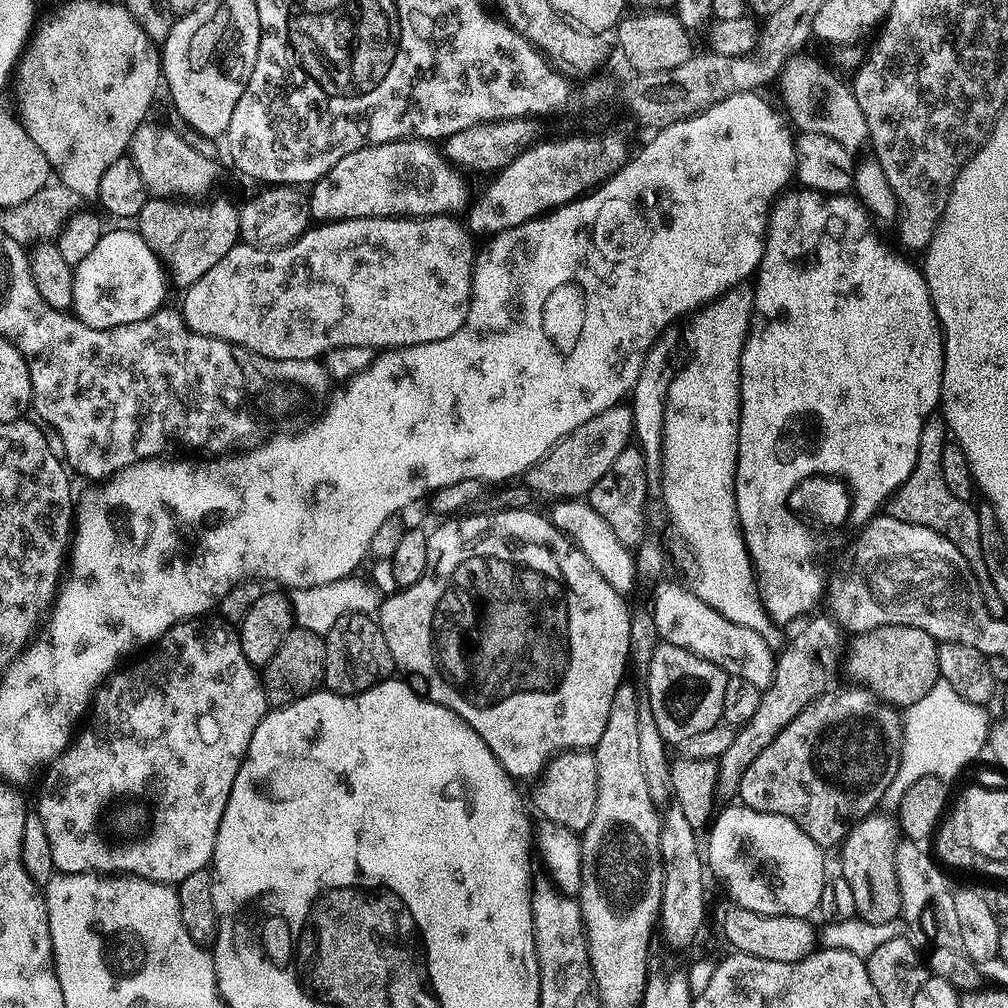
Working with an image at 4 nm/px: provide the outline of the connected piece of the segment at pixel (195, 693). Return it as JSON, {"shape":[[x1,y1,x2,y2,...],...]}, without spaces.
{"shape":[[212,618,181,620,156,641,145,660,138,661,133,668,121,667,113,671,96,689,90,711,86,716,86,723,79,729,78,735,51,764,47,765,43,773,44,785,40,788,38,814,42,818,42,826,46,826,46,838,50,838,50,854,54,854,57,873,69,876,131,874,155,884,175,886,182,878,186,878,186,874,194,874,209,867,212,851,216,845,218,826,222,822,222,814,226,810,234,778,238,778,238,770,250,746,250,738,254,738,258,722,267,717,270,705,257,669,248,661,246,654,242,654,240,638,234,631,233,625,219,618,208,619]]}

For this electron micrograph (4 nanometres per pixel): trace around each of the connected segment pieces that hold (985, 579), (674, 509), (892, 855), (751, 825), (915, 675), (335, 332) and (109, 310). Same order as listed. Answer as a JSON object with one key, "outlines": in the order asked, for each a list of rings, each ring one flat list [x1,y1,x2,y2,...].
{"outlines":[[[933,414,922,426,918,458,910,478,891,497,890,515,896,520,934,530,942,538,954,542,956,549,966,558,970,570,976,575,976,581,980,583,980,592,984,595,984,604,990,614,1003,617,1006,610,1002,606,1002,598,998,598,998,590,994,590,994,582,990,582,990,574,986,574,986,562,982,562,982,542,978,542,978,514,975,507,970,503,966,508,948,508,948,504,956,504,956,498,948,500,949,487,946,486,942,474,944,447,940,445,940,440,949,443,948,425,944,423,943,415]],[[747,283,740,284,736,288,729,289,719,299,707,305,704,311,691,321,692,340,696,343,696,353,692,356,692,361,684,369,677,371,670,382,668,400,666,402,666,414,664,415,664,479,663,479,663,505,666,509,667,519,671,527,676,527,680,531,682,539,688,543,688,548,692,551,692,556,696,559,696,585,695,594,706,602,707,606,713,607,720,615,724,615,732,623,738,626,748,627,756,631,765,639,765,642,773,650,779,650,786,643,786,636,783,636,781,629,773,623,765,603,756,594,758,583,754,575,752,561,748,558,748,548,744,544,744,536,740,533,740,520,736,516,736,443,738,442,738,430,740,429,740,355,744,349,744,343,748,337,748,327,752,321,752,303,754,302,754,291]],[[873,814,865,816,863,820,853,824,848,835,842,841,842,847,839,849,839,852,841,851,840,868,838,868,839,875,844,876,846,882,850,882,850,890,854,894,854,906,856,907,857,917,866,922,890,922,901,915,899,892,900,872,898,871,896,850,902,833,895,815,880,815]],[[736,802,733,808,723,808,719,809,707,833,706,864,711,875,713,872,728,887,732,895,729,897,735,903,746,906,746,910,754,910,760,916,811,917,811,912,813,915,819,909,822,898,822,886,826,879,825,853,790,818,745,808,740,802]],[[884,626,876,628,872,632,865,632,855,640,857,640,856,649,853,652,851,649,846,664,852,667,853,674,860,679,857,681,863,682,881,700,893,706,907,706,918,702,918,698,922,698,922,694,930,691,936,685,936,681,940,679,938,641,930,634,926,634,926,630,918,630,914,626]],[[437,214,434,216,418,216,415,218,410,216,367,216,366,218,358,218,357,220,320,222,305,230,295,242,282,246,281,248,255,248,253,244,237,242,229,252,222,254,222,258,218,258,218,262,214,262,214,266,210,266,210,270,206,270,206,274,202,274,202,278,198,278,192,284,187,285,185,292,188,293,184,296,184,308,182,307,183,320,188,324,188,328,192,332,197,332,210,338,225,340,231,344,237,344,240,348,248,348,252,352,257,352,266,358,274,358,275,360,314,360,327,357,328,353,334,351,335,348,346,348,348,346,366,346,373,350,391,350,393,348,418,346,426,342,442,342,442,338,450,338,450,334,454,334,454,330,458,330,462,326,462,322,466,322,466,314,472,305,472,271,476,265,476,253,478,251,477,245,472,245,472,240,474,241,473,233,469,232,461,221,459,224,458,221,451,220,448,216,451,215]],[[139,231,132,232,108,232,101,235,98,246,82,258,80,264,75,265,72,277,74,278,74,302,72,308,77,320,81,320,91,328,113,328,114,326,126,326,130,322,142,322,150,318,161,308,165,307,168,296,169,277,166,269,150,250,150,246,144,241]]]}

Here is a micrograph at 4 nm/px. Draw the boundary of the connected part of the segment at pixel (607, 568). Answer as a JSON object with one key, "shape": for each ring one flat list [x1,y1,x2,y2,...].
{"shape":[[564,498,555,501,552,512,549,511,549,519,552,524,574,545,586,554,590,564,594,566,598,576,603,578,613,591,626,596,633,588,634,580,638,578,636,570,635,555,624,543,618,541,614,530,610,529,606,520,587,504,587,501,578,498]]}

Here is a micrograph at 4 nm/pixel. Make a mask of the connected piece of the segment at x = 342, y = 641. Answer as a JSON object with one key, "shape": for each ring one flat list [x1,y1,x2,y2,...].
{"shape":[[348,613,345,616,339,617,333,628,329,630,328,634,324,636,324,645,326,646,326,666,324,667,324,682,323,687,329,693,339,694,341,696,355,696,357,692,365,692,368,688,375,688,379,685,381,680,387,680,393,675,394,661,390,650,388,649,388,640,382,634,379,623,371,615,364,615,362,613]]}

